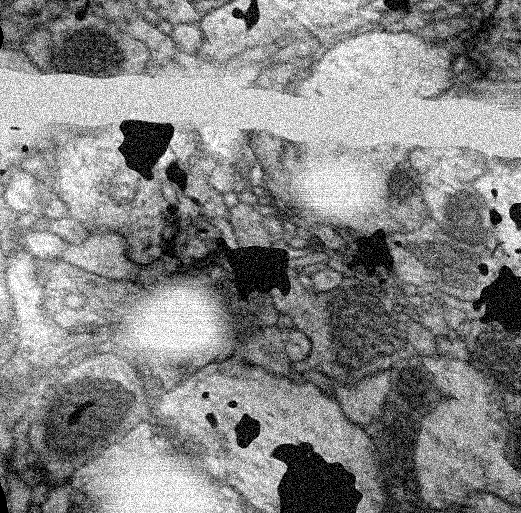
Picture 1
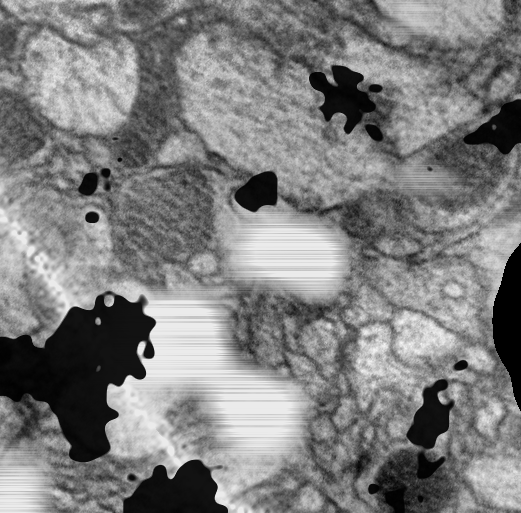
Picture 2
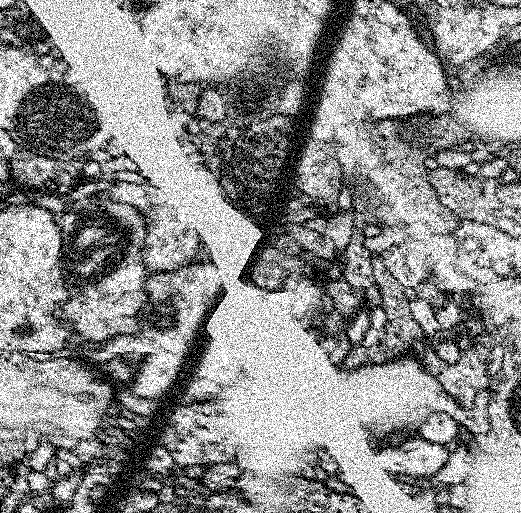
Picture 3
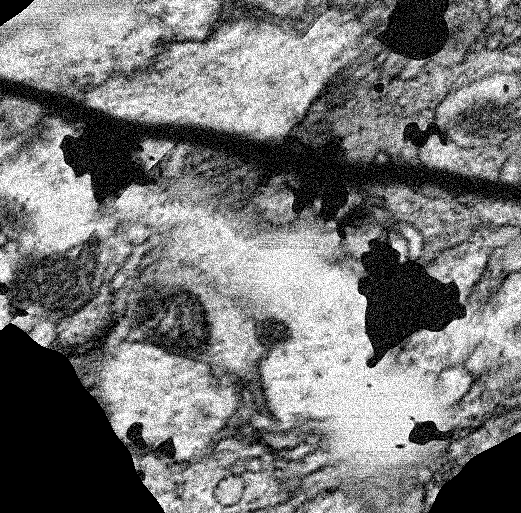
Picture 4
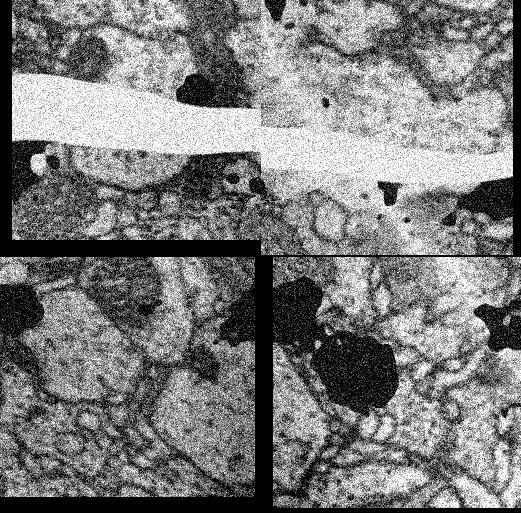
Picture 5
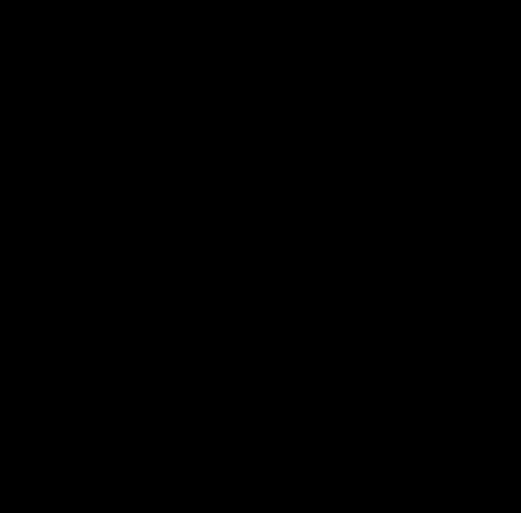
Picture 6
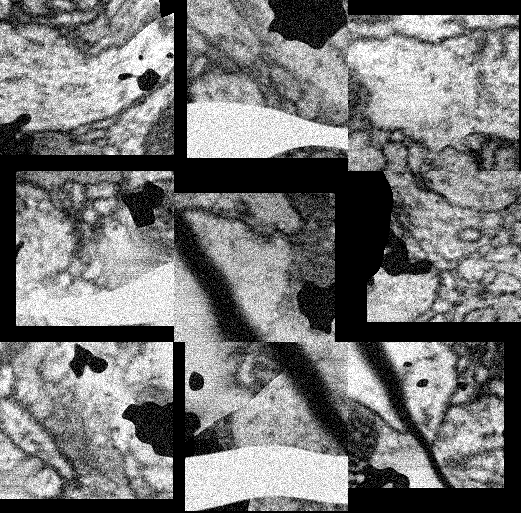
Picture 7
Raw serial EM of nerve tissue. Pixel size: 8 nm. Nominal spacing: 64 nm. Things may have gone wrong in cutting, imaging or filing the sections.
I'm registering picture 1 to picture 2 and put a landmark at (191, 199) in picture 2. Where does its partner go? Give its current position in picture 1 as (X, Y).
(348, 335)

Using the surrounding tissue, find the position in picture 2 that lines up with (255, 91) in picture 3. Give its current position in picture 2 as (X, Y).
(138, 146)

